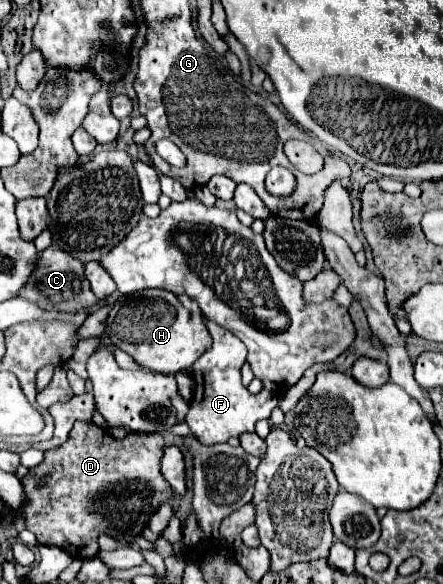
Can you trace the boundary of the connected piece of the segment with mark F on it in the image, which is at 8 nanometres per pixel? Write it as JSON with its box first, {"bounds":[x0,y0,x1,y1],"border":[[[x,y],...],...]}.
{"bounds":[184,320,278,444],"border":[[[210,320],[206,322],[206,326],[212,336],[212,348],[204,356],[200,356],[192,366],[192,376],[196,380],[196,392],[192,396],[190,410],[184,422],[190,426],[198,442],[218,444],[218,442],[228,442],[228,438],[232,436],[254,432],[254,426],[258,420],[270,418],[270,412],[278,406],[278,397],[265,389],[262,389],[257,396],[250,394],[240,382],[240,368],[246,360],[244,342],[236,338],[232,332],[224,330],[222,326]]]}

